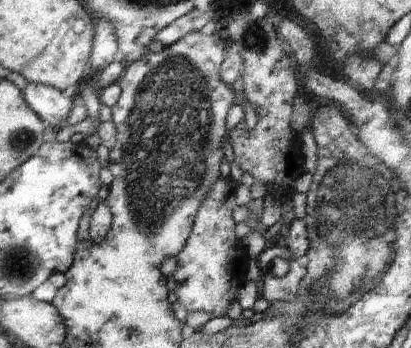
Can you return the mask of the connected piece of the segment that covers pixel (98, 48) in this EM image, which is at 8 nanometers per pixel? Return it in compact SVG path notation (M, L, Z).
M100 20L97 21L96 25L96 37L94 37L90 64L101 73L120 59L120 52L117 34L112 23L107 20Z

